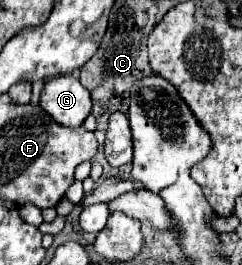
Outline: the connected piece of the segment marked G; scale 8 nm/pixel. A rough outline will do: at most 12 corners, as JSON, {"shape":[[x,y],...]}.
{"shape":[[76,76],[50,78],[40,106],[56,124],[78,128],[92,108]]}

